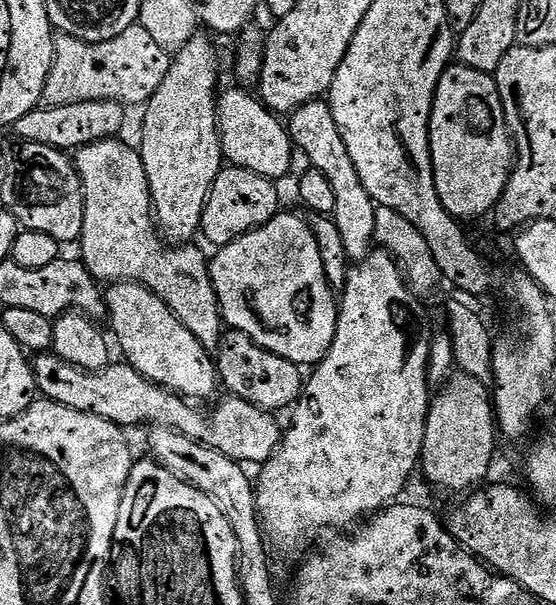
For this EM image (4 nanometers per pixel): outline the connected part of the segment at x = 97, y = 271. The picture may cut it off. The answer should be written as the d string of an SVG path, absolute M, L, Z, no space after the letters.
M120 138L99 140L75 153L74 163L84 187L79 259L97 282L135 282L149 288L170 306L182 326L186 326L204 348L215 350L220 346L226 325L220 314L209 257L204 257L196 248L188 248L192 246L165 243L154 219L152 195L139 151L122 141Z

